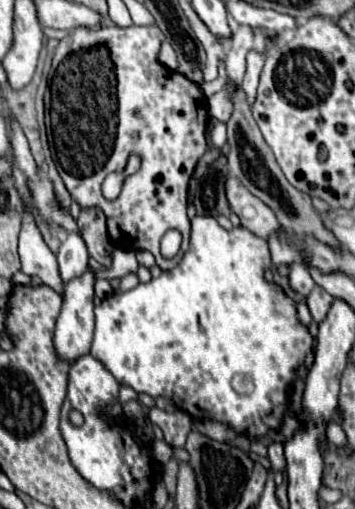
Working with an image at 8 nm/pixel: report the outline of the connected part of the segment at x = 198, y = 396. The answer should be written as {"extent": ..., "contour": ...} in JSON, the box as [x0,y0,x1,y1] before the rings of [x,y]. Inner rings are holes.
{"extent":[91,216,313,438],"contour":[[[195,216],[193,244],[173,270],[165,270],[159,278],[137,284],[123,294],[111,294],[95,306],[91,356],[97,358],[119,384],[153,398],[165,396],[181,404],[181,410],[193,420],[217,420],[249,438],[275,430],[283,422],[287,394],[297,378],[297,368],[305,364],[307,354],[313,350],[313,336],[297,318],[295,300],[275,282],[265,280],[265,270],[270,265],[270,251],[263,238],[257,238],[241,226],[225,230],[213,216]],[[237,376],[253,388],[241,392],[235,384]]]}

